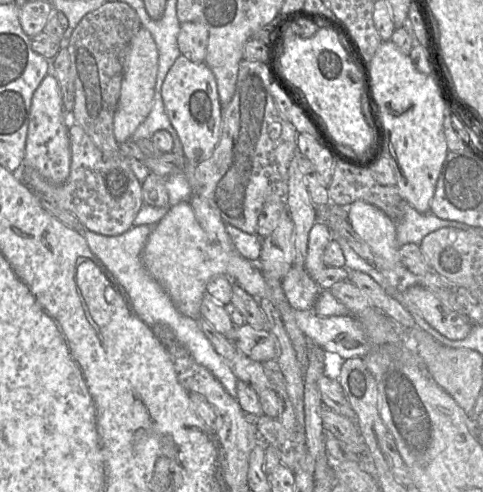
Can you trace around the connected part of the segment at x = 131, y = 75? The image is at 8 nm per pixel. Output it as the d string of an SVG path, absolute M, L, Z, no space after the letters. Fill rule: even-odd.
M141 27L130 40L123 58L121 95L113 120L113 132L119 144L131 138L151 111L155 96L158 65L159 53L156 43L150 32Z

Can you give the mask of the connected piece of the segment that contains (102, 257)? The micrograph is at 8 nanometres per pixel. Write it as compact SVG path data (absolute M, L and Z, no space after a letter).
M134 225L125 233L118 236L106 236L87 230L84 238L92 253L101 261L124 289L130 304L140 319L151 328L165 328L171 332L175 340L181 343L193 359L207 368L222 383L233 397L236 384L244 383L234 374L230 362L222 358L214 349L211 342L202 332L198 319L182 314L167 292L158 285L147 273L142 262L142 252L148 236L154 226Z

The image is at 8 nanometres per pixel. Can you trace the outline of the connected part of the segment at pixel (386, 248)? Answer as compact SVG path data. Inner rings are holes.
M357 200L349 205L349 224L374 255L372 265L379 270L403 265L400 261L395 222L379 208Z

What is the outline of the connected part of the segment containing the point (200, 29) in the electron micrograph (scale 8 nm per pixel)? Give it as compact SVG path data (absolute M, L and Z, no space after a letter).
M185 22L180 25L177 43L186 58L195 62L204 62L208 38L208 30L203 24Z

